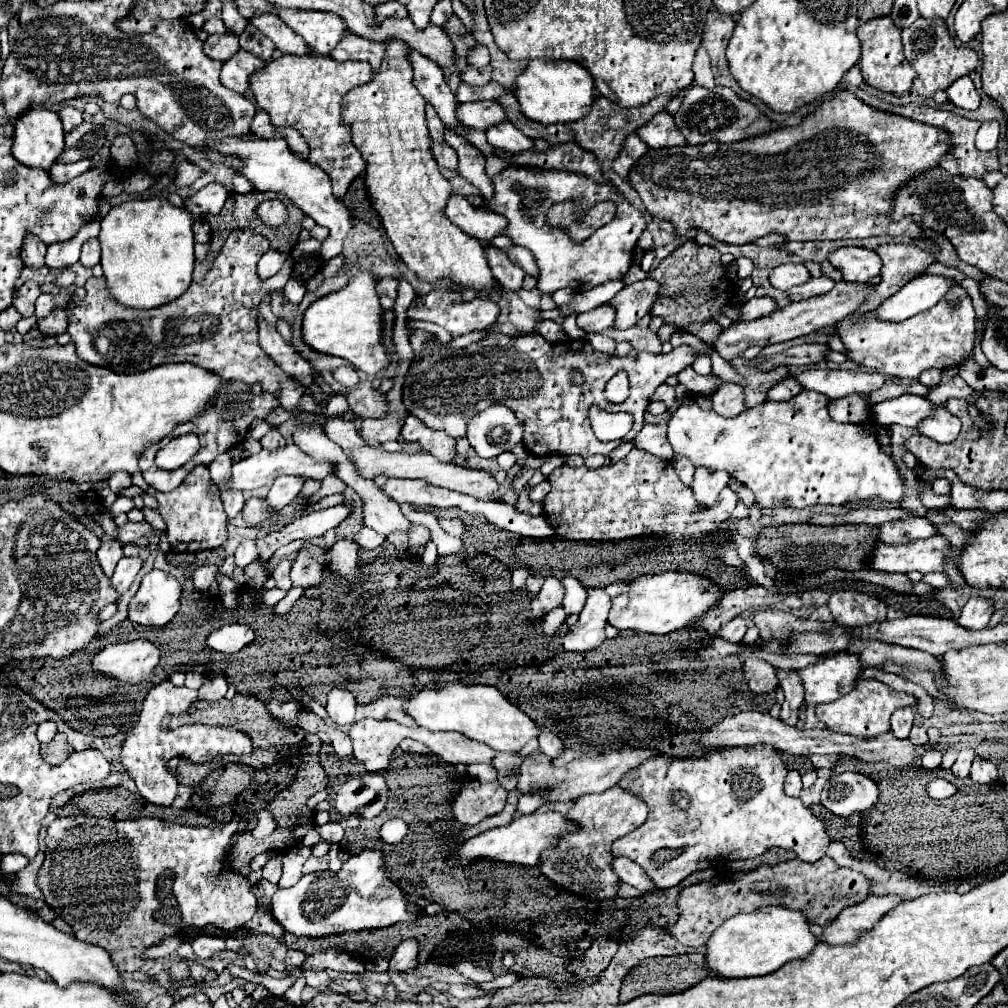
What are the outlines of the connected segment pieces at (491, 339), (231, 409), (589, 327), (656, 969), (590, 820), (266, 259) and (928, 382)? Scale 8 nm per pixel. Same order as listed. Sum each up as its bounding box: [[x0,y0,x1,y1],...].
[[403,330,701,458],[153,380,279,472],[577,304,615,332],[619,954,707,1002],[541,786,647,902],[257,250,287,280],[917,368,943,386]]

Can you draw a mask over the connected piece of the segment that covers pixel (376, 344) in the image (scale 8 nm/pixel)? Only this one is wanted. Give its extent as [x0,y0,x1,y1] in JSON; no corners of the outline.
[301,272,391,376]

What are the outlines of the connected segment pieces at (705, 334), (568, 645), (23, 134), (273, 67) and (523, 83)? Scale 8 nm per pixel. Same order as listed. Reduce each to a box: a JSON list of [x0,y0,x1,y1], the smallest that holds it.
[[685,322,723,342],[563,588,611,652],[11,108,63,170],[249,54,373,200],[515,60,595,124]]

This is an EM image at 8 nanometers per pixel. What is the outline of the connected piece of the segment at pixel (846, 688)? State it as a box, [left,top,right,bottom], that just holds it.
[797,652,863,704]

